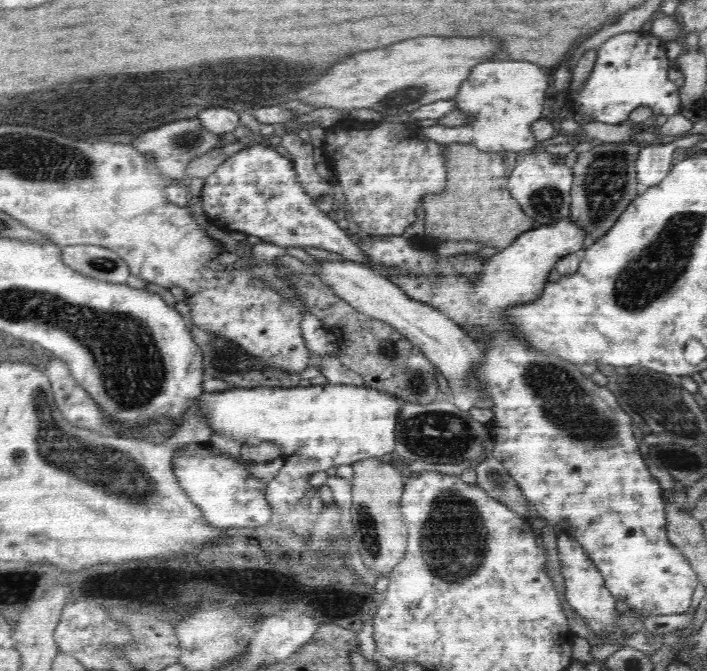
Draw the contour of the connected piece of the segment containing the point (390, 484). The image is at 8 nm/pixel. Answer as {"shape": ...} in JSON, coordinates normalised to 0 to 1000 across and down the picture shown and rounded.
{"shape":[[[537,681],[518,684],[516,687],[501,689],[498,693],[501,712],[495,715],[498,751],[496,751],[496,778],[499,781],[501,811],[508,820],[512,835],[518,845],[533,860],[552,860],[554,848],[569,835],[574,823],[577,802],[577,788],[570,776],[567,765],[566,744],[571,730],[571,715],[569,706],[559,697],[559,690],[545,690]]]}

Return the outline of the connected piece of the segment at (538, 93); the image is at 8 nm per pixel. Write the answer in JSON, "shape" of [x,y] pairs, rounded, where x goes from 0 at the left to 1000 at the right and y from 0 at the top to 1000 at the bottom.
{"shape":[[[685,92],[682,98],[668,101],[642,146],[646,162],[659,171],[672,171],[673,179],[645,191],[622,191],[618,186],[595,191],[595,197],[624,216],[670,215],[679,224],[733,227],[733,232],[744,230],[761,212],[750,186],[767,176],[771,137],[778,125],[778,116],[772,116],[769,107],[769,101],[750,92]]]}

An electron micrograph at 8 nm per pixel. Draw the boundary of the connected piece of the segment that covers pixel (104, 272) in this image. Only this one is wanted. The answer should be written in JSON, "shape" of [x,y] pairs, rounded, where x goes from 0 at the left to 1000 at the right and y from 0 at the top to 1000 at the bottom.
{"shape":[[[99,365],[85,371],[89,393],[124,414],[146,417],[156,423],[175,423],[184,411],[181,395],[154,370]]]}

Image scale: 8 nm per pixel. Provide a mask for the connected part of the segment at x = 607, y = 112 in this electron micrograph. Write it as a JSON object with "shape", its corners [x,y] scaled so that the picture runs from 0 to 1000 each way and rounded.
{"shape":[[[881,48],[874,54],[866,54],[846,75],[840,101],[826,125],[819,133],[805,134],[805,142],[799,148],[801,155],[806,158],[810,170],[826,168],[837,173],[842,182],[854,185],[881,185],[905,158],[914,158],[925,171],[952,173],[962,167],[963,149],[959,128],[953,125],[953,121],[945,118],[948,97],[950,92],[945,86],[939,61],[928,57],[919,48]]]}

